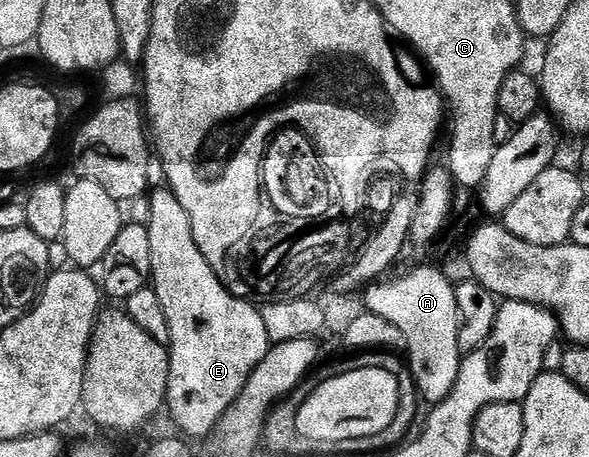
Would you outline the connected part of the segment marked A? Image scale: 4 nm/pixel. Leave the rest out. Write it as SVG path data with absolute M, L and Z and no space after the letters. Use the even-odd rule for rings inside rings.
M437 267L417 269L391 285L385 284L370 285L364 290L364 308L375 315L383 315L387 323L395 323L395 327L405 333L405 349L417 389L429 403L440 403L452 392L463 362L457 290Z

